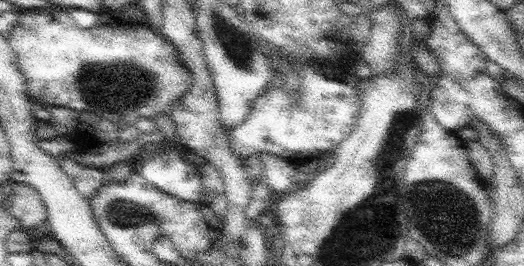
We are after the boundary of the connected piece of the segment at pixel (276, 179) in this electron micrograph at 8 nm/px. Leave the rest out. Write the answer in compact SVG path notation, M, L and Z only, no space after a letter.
M260 153L260 163L262 163L266 176L266 183L274 191L282 191L282 193L291 192L296 185L294 176L297 174L297 165L288 159L277 157L276 155Z

